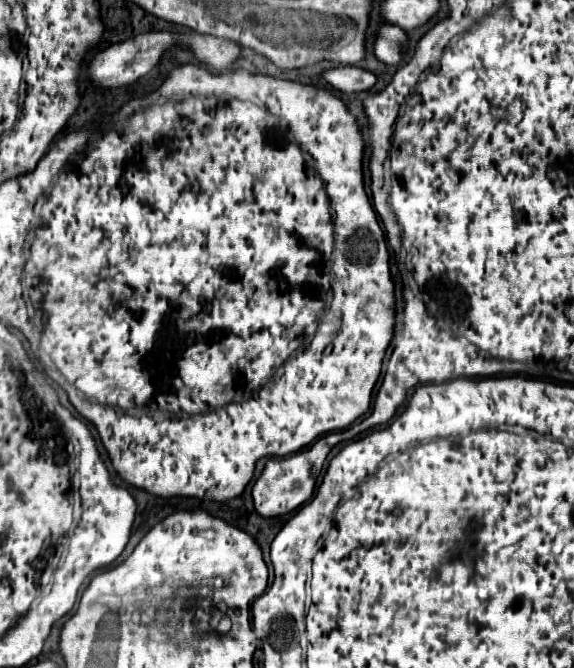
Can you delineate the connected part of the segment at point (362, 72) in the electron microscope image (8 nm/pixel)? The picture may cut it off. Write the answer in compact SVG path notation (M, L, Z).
M340 65L340 67L334 67L334 69L328 69L324 73L326 81L342 91L342 93L360 93L360 91L368 91L374 87L376 83L376 75L366 71L366 69L360 69L360 67L352 67L352 65Z

